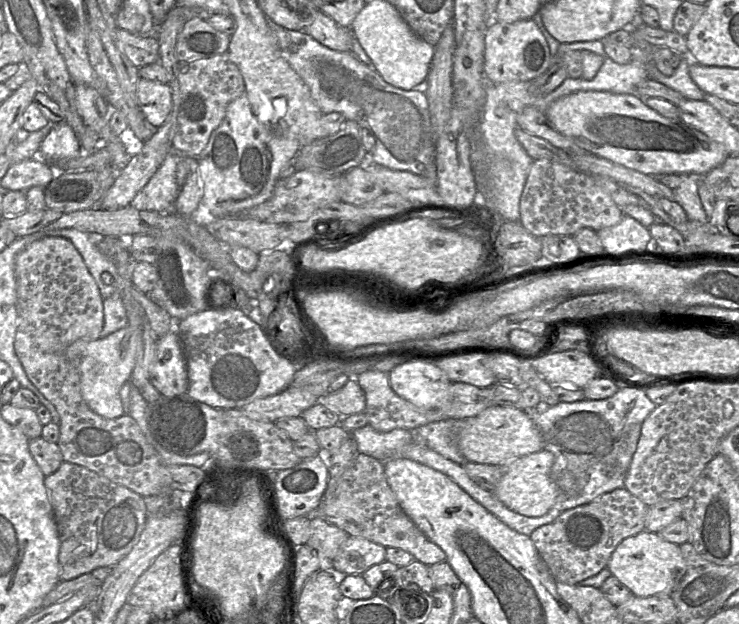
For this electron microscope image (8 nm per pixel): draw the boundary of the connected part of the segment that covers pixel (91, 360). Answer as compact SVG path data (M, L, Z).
M127 325L105 338L94 341L78 340L68 347L67 356L78 362L80 368L81 395L96 414L107 419L119 418L125 414L120 389L124 383L130 382L140 343L140 329Z

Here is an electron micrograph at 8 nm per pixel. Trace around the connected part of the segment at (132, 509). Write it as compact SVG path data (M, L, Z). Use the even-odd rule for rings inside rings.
M64 461L57 471L44 478L44 486L53 508L60 539L60 581L72 580L99 567L113 567L138 542L147 520L146 505L141 495L81 465Z

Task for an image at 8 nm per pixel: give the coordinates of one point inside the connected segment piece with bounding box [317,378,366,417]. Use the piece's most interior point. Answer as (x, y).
(350, 399)

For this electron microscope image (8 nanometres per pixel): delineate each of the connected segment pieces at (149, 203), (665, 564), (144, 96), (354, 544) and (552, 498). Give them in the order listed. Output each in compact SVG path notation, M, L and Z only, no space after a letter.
M171 151L146 186L137 194L132 206L140 211L174 213L173 205L179 192L176 166L180 155Z
M644 530L634 536L625 538L616 547L607 568L634 596L670 596L683 578L686 564L679 545L666 541L658 533Z
M139 78L137 100L138 109L146 123L153 130L162 127L172 109L172 95L169 85Z
M349 536L331 562L339 576L362 575L370 567L386 561L386 548L361 537Z
M542 449L539 452L515 458L501 466L501 478L493 493L509 509L528 517L545 515L555 504L558 489L550 477L555 456Z

